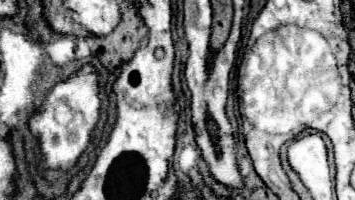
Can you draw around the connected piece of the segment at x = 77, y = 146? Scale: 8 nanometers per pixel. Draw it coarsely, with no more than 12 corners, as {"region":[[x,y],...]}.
{"region":[[92,68],[30,118],[46,168],[70,168],[98,122]]}

